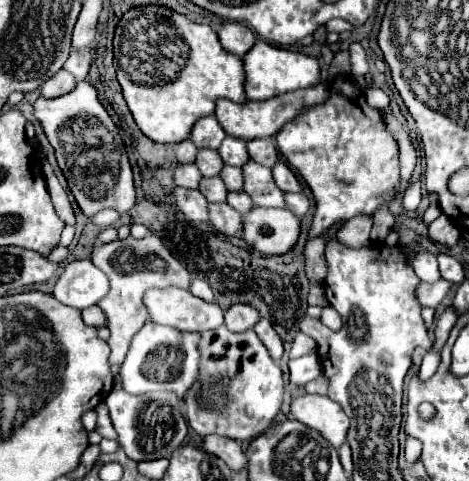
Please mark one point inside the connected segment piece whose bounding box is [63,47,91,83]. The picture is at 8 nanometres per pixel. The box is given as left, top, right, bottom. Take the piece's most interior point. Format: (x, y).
(78, 64)

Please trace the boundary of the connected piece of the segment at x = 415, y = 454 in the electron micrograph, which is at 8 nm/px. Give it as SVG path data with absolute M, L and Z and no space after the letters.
M407 439L405 443L405 461L409 465L415 465L419 461L419 455L421 455L421 443L417 439Z

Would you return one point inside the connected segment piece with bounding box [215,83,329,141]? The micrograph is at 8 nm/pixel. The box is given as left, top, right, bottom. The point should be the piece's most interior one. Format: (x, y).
(255, 119)

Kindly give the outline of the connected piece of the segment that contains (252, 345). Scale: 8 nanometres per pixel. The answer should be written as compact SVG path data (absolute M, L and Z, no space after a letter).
M225 325L201 333L201 365L197 391L185 395L185 415L197 435L219 433L235 441L251 441L261 435L281 409L281 367L267 355L255 331L233 333Z

